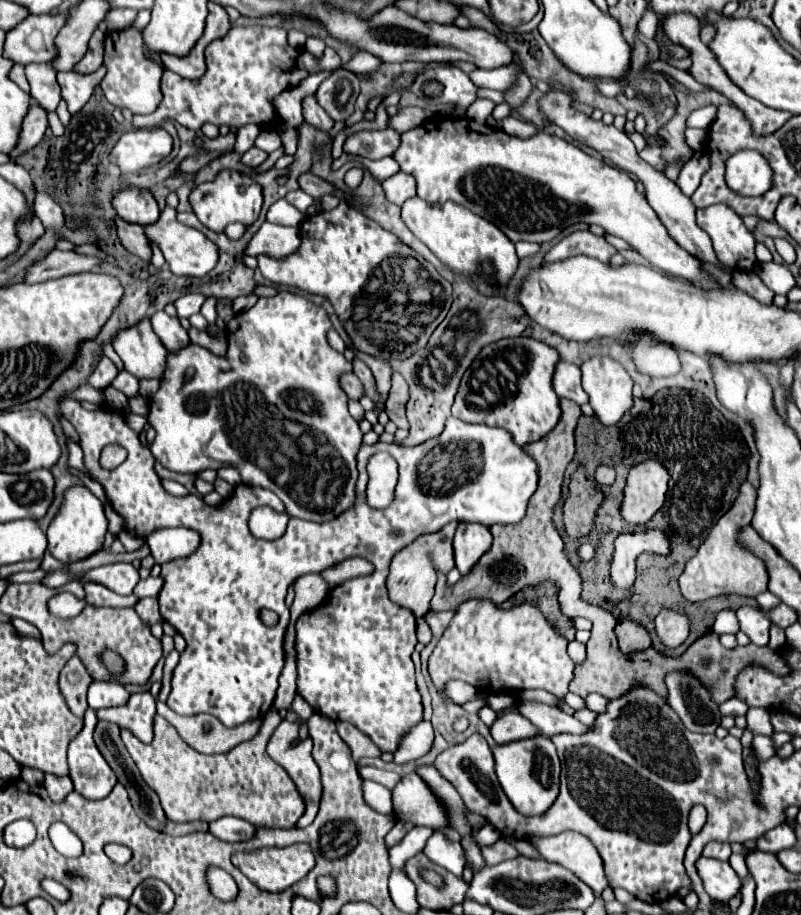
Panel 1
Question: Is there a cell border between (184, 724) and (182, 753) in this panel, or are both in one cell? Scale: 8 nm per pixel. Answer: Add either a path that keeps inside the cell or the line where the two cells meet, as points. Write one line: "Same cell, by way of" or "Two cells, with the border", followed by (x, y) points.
Two cells, with the border (157, 715), (163, 716), (176, 728), (182, 740), (187, 742), (188, 746), (195, 748), (202, 754), (223, 754), (229, 752), (238, 744)

